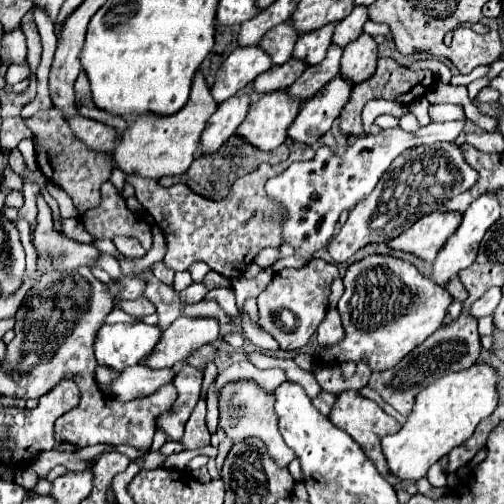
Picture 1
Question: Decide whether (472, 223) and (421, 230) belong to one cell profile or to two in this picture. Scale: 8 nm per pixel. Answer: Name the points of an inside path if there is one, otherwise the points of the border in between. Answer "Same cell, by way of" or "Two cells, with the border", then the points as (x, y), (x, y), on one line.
Two cells, with the border (433, 262), (436, 260), (440, 249), (444, 248), (446, 241), (460, 227), (463, 214)

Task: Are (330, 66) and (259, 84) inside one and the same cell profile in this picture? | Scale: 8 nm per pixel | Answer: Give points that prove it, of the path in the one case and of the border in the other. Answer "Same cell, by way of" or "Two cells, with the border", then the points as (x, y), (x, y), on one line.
Two cells, with the border (287, 90), (304, 73), (309, 65)

